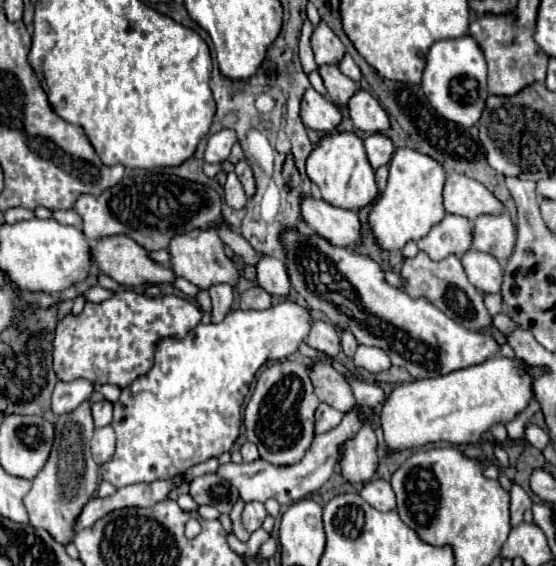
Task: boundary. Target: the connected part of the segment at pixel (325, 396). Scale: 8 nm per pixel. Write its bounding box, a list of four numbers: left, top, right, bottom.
[309,362,357,414]

